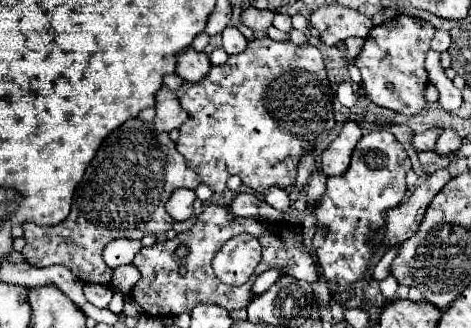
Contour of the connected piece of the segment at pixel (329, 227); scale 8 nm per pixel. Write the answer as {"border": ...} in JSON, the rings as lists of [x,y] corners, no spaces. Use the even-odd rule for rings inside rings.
{"border":[[[386,129],[372,131],[358,141],[352,153],[350,169],[342,177],[328,179],[326,193],[314,205],[312,213],[316,215],[316,231],[312,237],[312,247],[326,281],[336,285],[330,295],[338,305],[346,305],[346,293],[352,283],[368,275],[370,261],[386,231],[386,211],[400,205],[406,193],[404,177],[408,171],[410,157],[394,135]]]}

